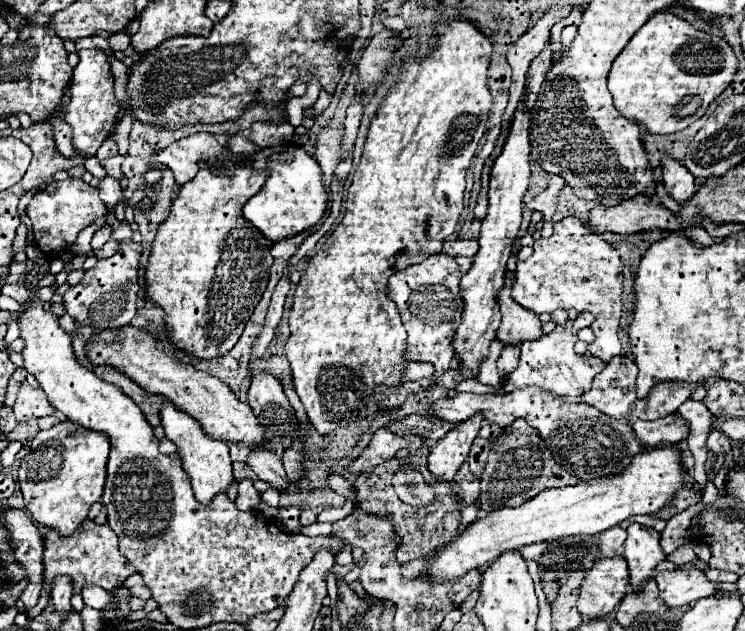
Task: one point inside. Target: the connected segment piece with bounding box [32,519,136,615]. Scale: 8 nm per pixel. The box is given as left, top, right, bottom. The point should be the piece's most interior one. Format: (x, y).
(89, 557)

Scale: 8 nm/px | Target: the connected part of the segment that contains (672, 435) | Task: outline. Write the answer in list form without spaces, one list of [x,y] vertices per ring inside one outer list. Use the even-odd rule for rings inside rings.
[[[680,413],[666,415],[654,421],[636,419],[632,429],[644,447],[656,447],[660,443],[678,443],[688,437],[688,421]]]

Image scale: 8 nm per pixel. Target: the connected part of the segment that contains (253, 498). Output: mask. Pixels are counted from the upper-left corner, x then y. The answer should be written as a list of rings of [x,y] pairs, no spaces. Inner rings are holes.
[[[242,479],[240,485],[238,485],[238,495],[236,495],[236,507],[240,511],[252,511],[258,507],[258,491],[254,489],[252,481],[250,479]]]

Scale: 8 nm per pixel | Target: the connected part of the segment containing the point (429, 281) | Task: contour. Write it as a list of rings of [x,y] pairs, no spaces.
[[[432,255],[430,259],[412,265],[404,271],[398,271],[390,277],[388,289],[390,299],[400,309],[400,317],[408,331],[408,351],[406,361],[426,361],[436,367],[438,373],[444,373],[450,367],[452,359],[452,339],[454,331],[460,325],[460,315],[464,309],[464,301],[460,293],[460,279],[472,266],[473,258],[456,257],[448,259],[448,255]]]

